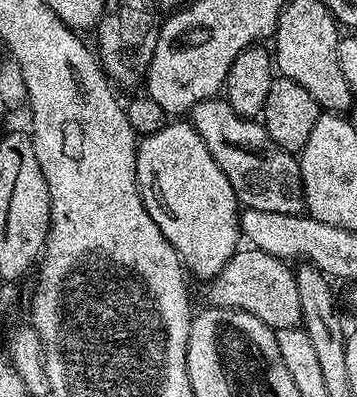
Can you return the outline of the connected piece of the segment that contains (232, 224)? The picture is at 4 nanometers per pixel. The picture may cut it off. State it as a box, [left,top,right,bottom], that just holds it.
[136,121,240,281]

